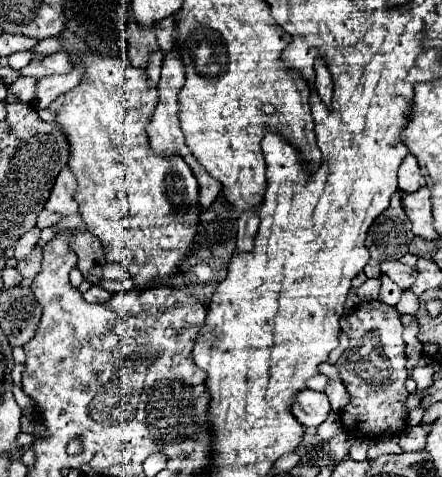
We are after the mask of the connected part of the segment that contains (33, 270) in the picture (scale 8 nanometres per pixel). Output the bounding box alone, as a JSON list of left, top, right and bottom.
[17,247,41,277]

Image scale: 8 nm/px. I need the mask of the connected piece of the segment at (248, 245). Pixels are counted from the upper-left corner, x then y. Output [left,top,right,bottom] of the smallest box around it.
[237,211,259,253]

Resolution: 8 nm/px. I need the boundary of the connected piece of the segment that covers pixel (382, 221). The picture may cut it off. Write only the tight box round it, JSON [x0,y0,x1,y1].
[365,193,415,277]

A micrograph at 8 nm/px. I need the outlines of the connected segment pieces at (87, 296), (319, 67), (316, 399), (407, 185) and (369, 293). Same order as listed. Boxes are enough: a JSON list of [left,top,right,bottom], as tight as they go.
[[83,285,111,303],[313,57,333,109],[291,389,331,427],[399,155,425,193],[355,279,381,303]]

